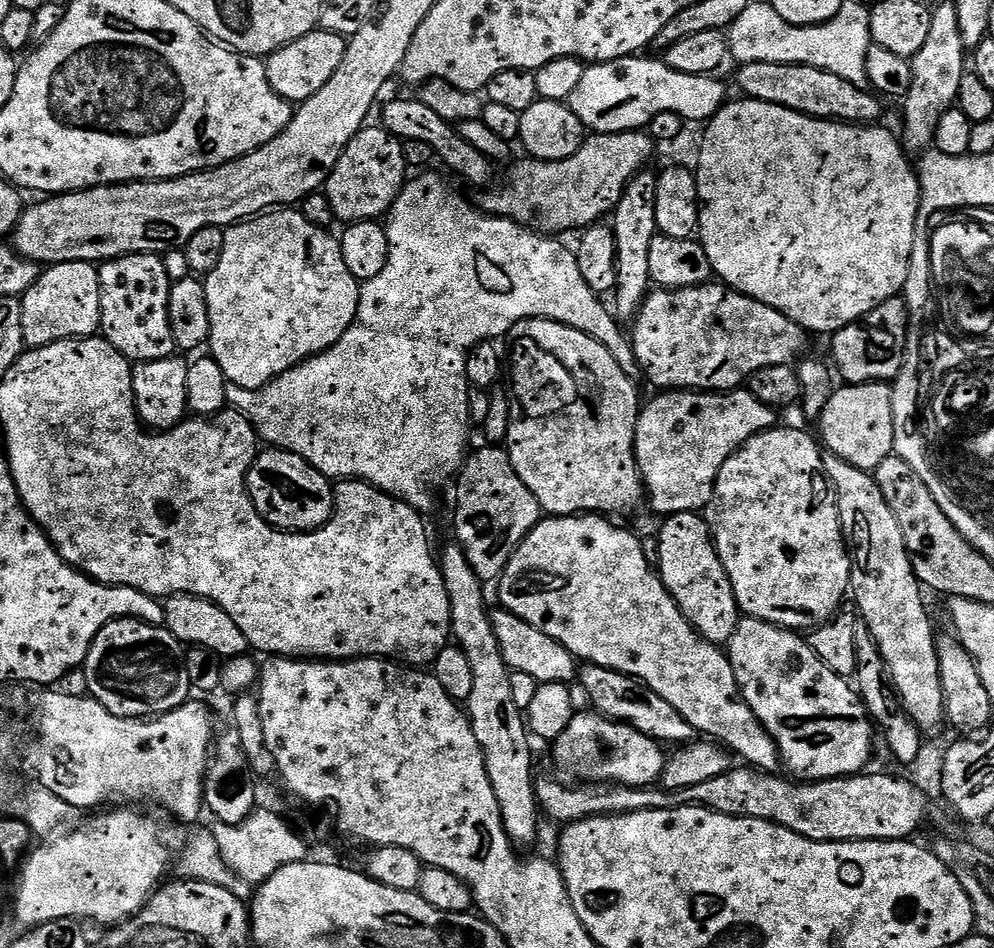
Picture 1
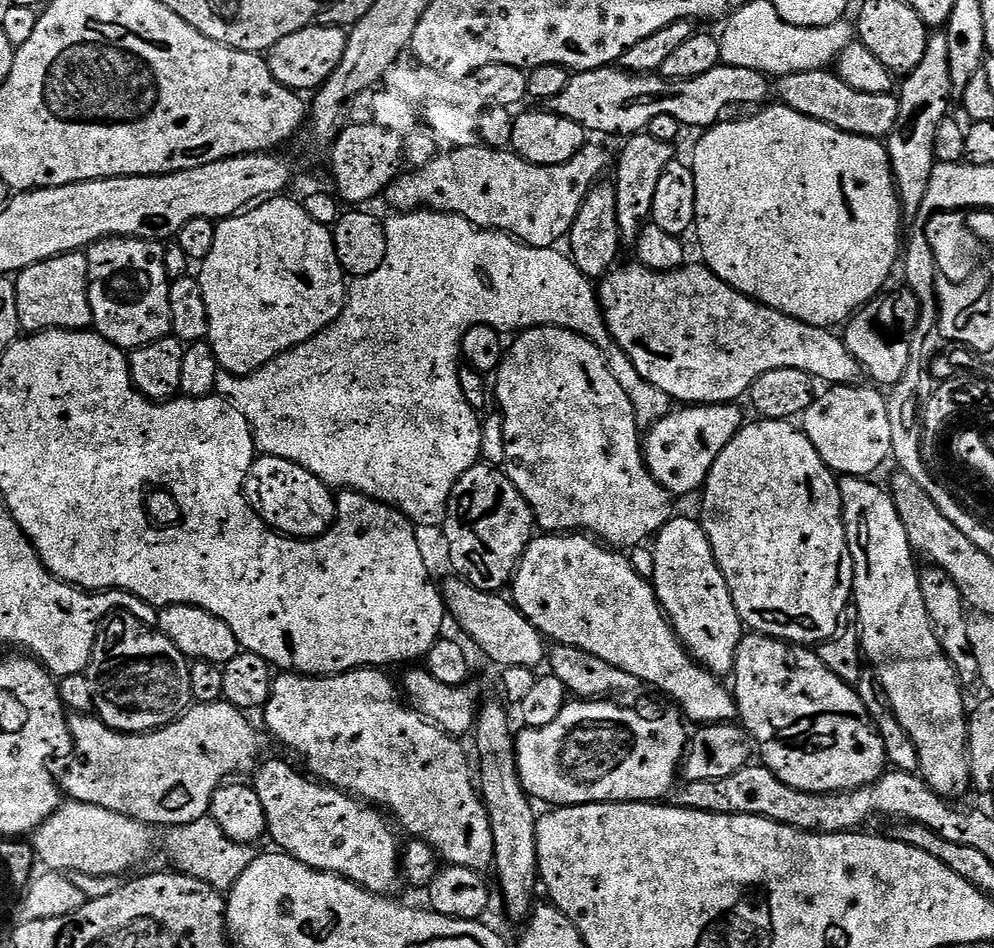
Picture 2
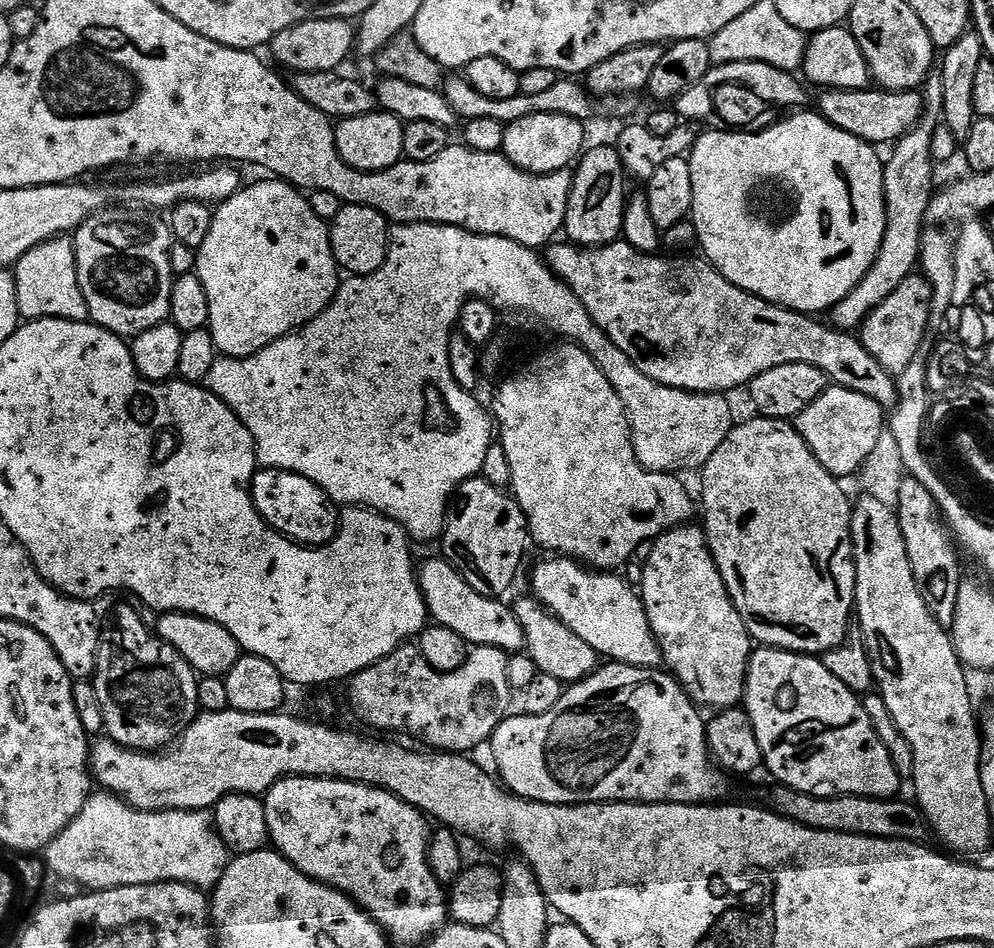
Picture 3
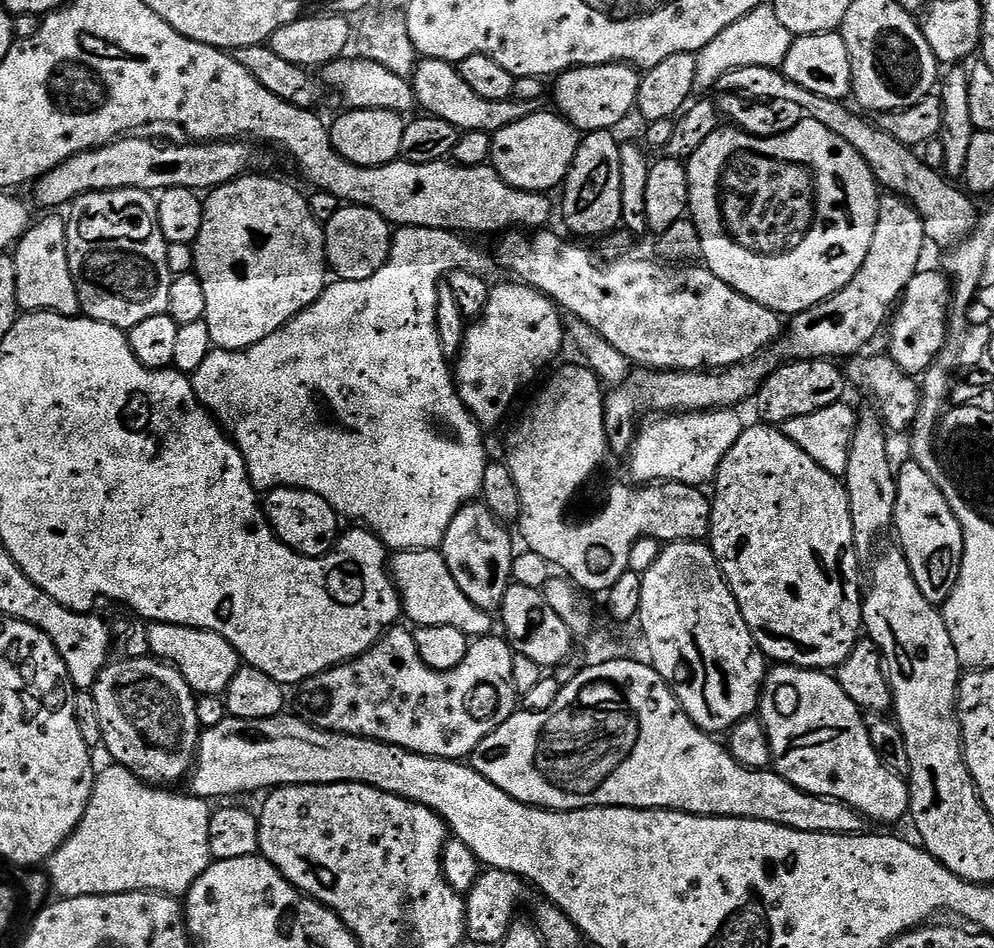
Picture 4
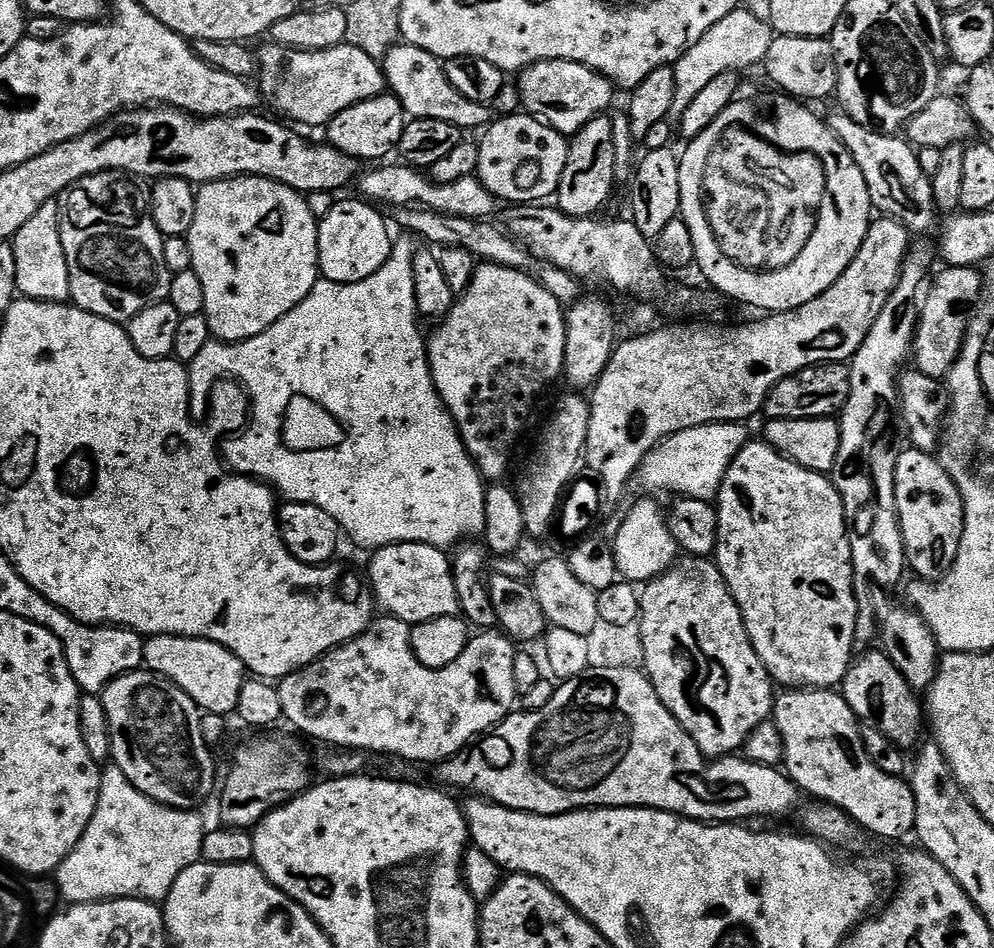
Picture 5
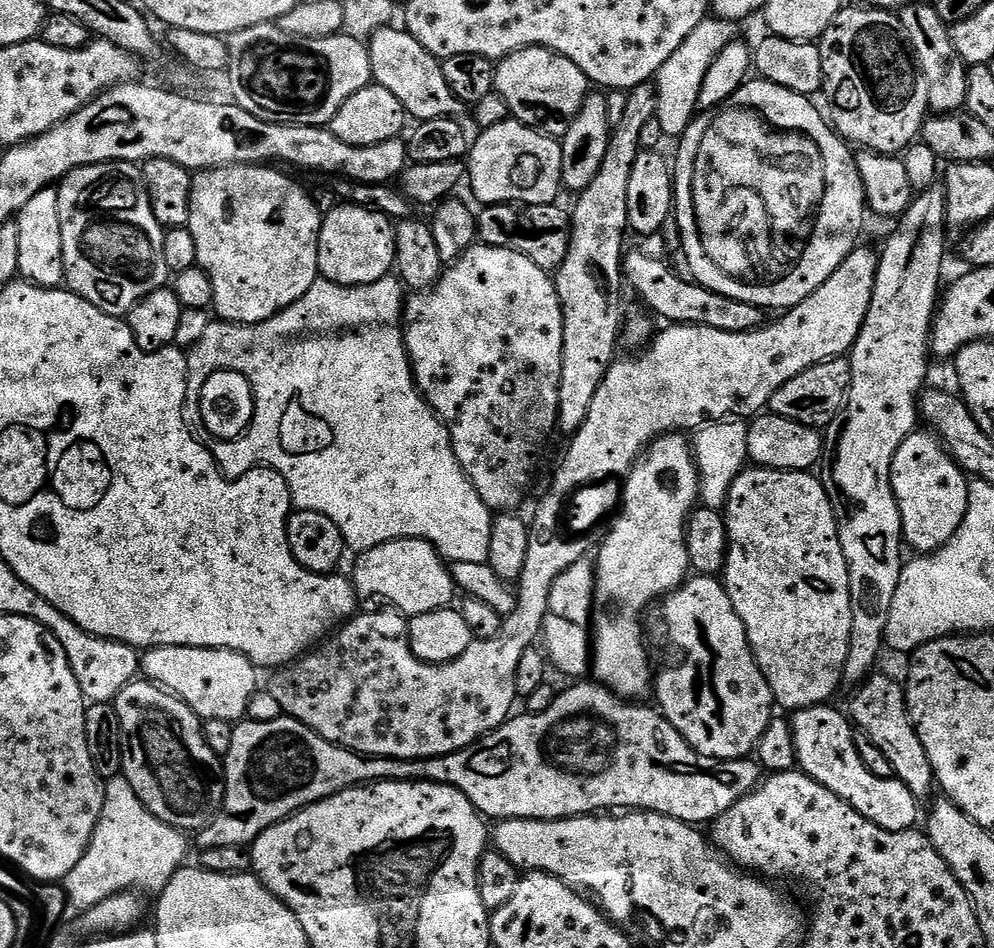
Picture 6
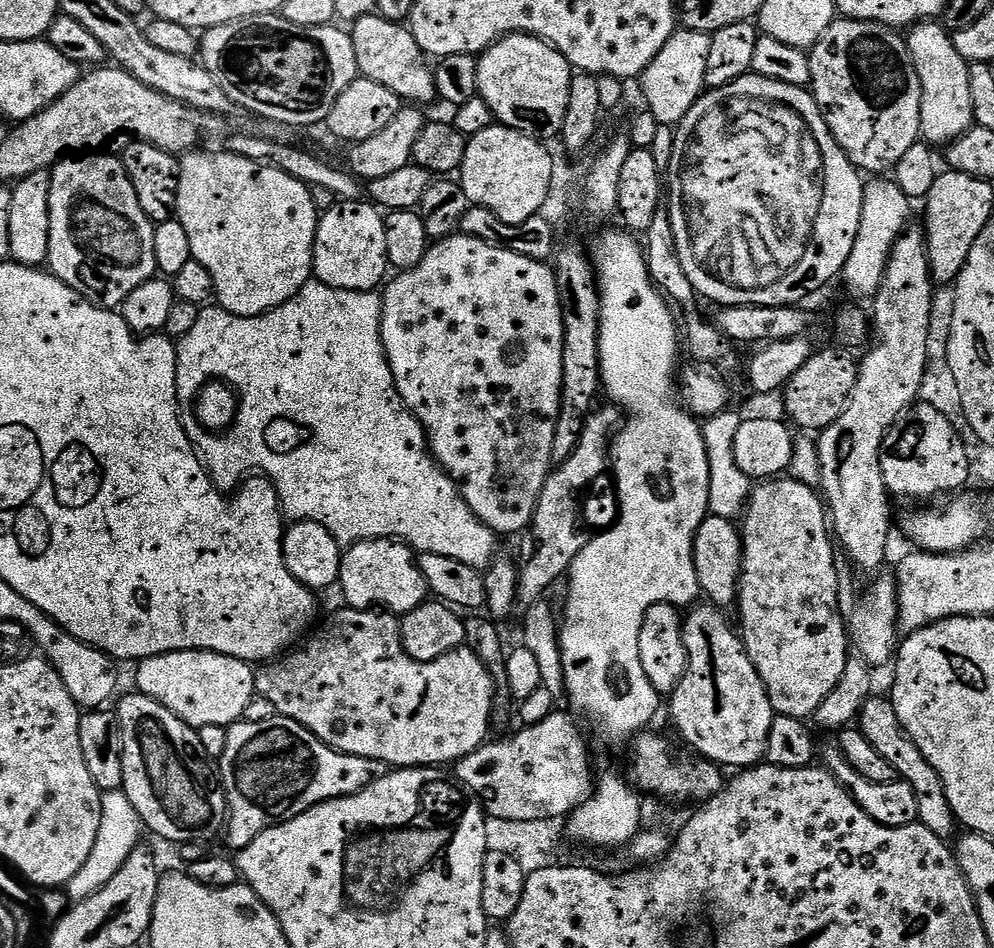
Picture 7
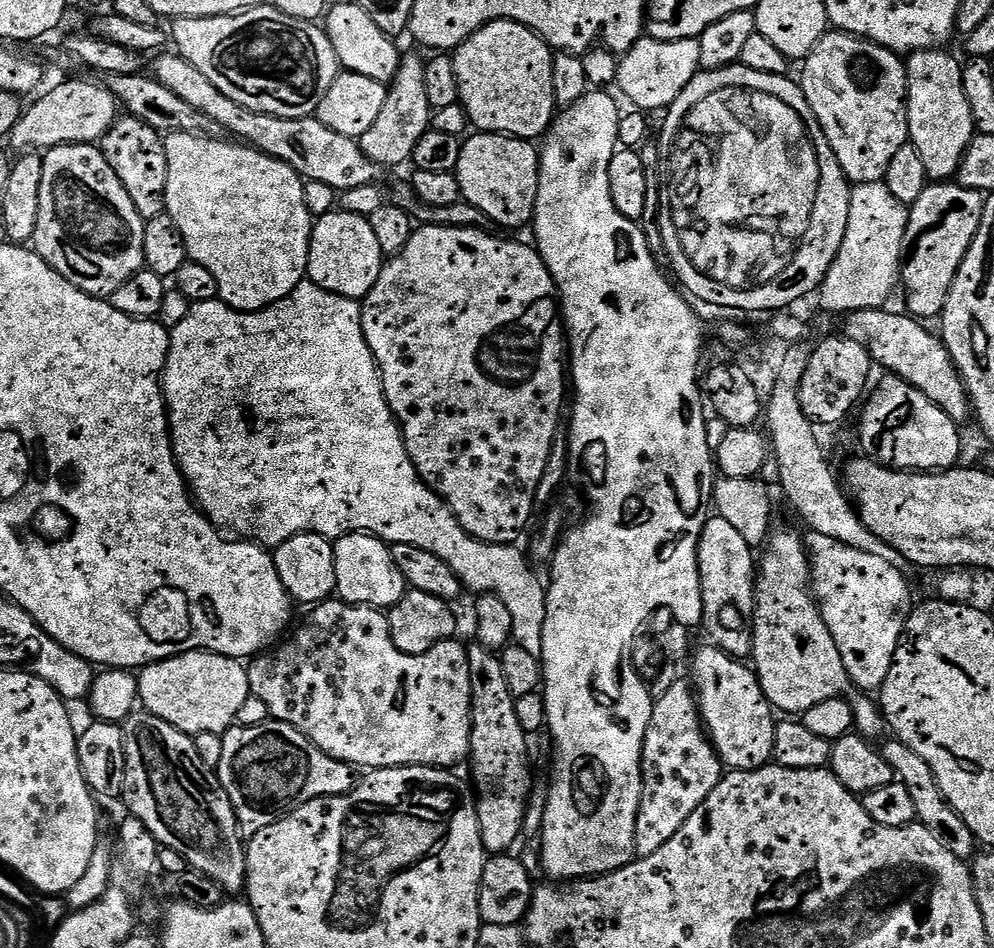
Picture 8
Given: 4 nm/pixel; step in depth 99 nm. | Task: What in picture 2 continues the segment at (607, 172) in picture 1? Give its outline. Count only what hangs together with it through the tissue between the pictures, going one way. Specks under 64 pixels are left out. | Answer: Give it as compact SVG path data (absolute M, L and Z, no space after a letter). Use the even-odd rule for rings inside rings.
M592 142L585 143L584 148L578 154L574 154L574 158L565 164L558 166L542 166L541 164L531 164L528 160L523 160L518 153L505 150L502 148L453 148L445 151L443 154L436 156L434 162L430 162L430 166L422 166L419 170L413 171L412 176L401 174L393 180L391 186L388 187L386 193L386 201L396 212L415 212L417 210L427 210L429 212L452 212L456 216L466 218L466 222L470 222L474 226L484 228L488 232L502 232L509 236L513 236L515 240L519 240L521 244L528 244L531 248L554 248L557 247L569 235L571 227L574 226L576 217L578 217L578 210L582 210L584 199L590 194L590 190L601 179L600 176L610 168L610 160L608 164L608 152L604 148L599 148L598 145Z

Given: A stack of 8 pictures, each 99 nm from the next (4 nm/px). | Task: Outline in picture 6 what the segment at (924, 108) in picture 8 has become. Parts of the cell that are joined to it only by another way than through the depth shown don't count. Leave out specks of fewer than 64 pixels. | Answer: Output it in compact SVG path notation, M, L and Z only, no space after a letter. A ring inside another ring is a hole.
M910 2L899 9L898 15L912 48L916 51L916 65L922 70L922 78L926 78L929 109L936 114L961 111L966 98L968 68L964 59L954 50L949 25L944 24L942 18L938 18L938 10L931 3Z

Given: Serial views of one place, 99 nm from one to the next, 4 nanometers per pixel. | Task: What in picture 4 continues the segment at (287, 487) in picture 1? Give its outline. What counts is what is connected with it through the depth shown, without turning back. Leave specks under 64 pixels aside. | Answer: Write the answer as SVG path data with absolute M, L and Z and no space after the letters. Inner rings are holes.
M273 488L263 497L262 507L268 525L286 547L300 556L324 556L336 546L342 535L341 517L318 494L301 488Z

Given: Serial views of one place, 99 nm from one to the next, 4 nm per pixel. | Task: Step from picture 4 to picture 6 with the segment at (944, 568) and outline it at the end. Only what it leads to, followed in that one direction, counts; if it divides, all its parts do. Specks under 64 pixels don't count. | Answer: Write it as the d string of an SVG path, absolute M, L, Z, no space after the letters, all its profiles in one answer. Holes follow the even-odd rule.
M928 430L911 432L898 446L898 454L894 454L892 463L892 489L898 502L900 521L902 522L902 540L913 548L916 554L934 554L954 538L958 526L962 526L962 518L966 518L968 505L969 477L963 468L953 460L947 448L940 443L939 436Z

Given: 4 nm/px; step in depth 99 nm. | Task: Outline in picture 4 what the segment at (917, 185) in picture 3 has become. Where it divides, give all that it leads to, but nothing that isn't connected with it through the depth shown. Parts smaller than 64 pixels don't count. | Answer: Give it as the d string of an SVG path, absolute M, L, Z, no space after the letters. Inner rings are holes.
M891 194L881 195L880 201L878 202L878 222L874 226L874 238L870 242L870 254L866 254L866 262L862 262L862 270L858 270L858 274L854 274L854 278L852 281L845 286L841 292L838 294L834 294L829 298L829 300L824 300L818 306L814 306L810 310L806 310L805 312L799 312L796 316L791 317L789 326L786 328L786 340L788 336L788 352L789 357L792 358L841 358L840 356L844 356L843 358L852 358L857 354L863 353L865 351L864 348L868 343L871 342L872 339L875 338L876 335L881 332L882 329L889 323L890 317L900 299L901 296L904 295L904 291L906 290L906 286L910 282L910 278L914 278L914 274L918 271L921 271L922 264L920 264L920 259L924 256L924 244L926 245L926 237L924 234L924 227L922 226L922 218L918 214L918 210L914 210L914 206L910 201L908 201L903 196L893 196Z

